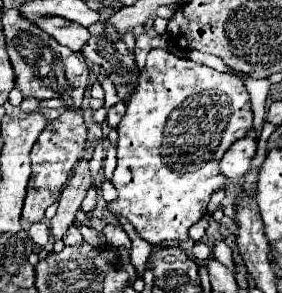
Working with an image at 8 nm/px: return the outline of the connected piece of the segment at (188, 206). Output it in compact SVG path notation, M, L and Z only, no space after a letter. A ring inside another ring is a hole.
M151 49L147 65L139 75L137 91L129 99L127 111L117 127L117 169L111 181L119 197L107 203L109 213L127 219L137 235L151 245L161 241L189 241L189 227L205 215L213 191L225 187L227 177L219 171L219 159L233 141L251 131L251 123L253 113L249 93L237 77L175 57L165 49ZM181 121L193 123L195 127L191 129L195 131L183 131Z

